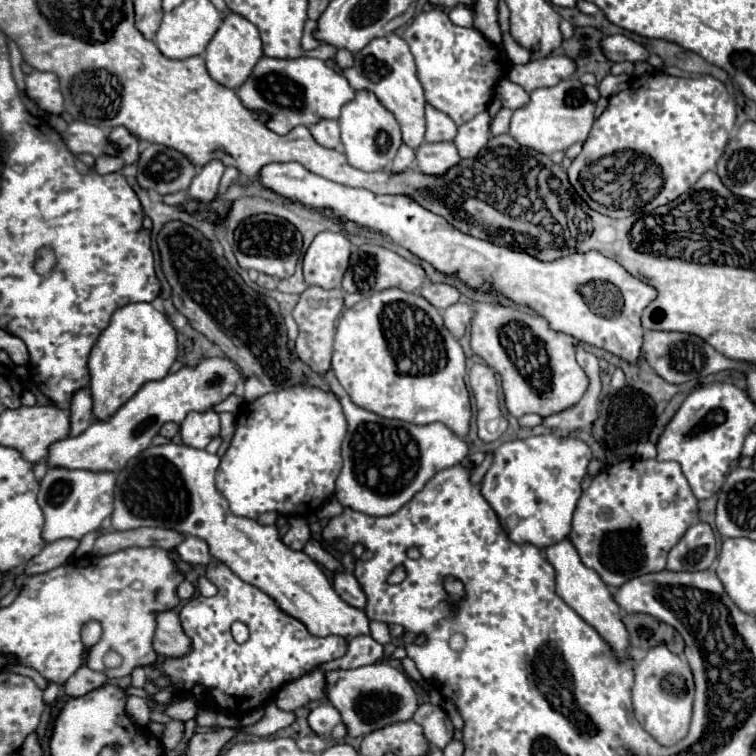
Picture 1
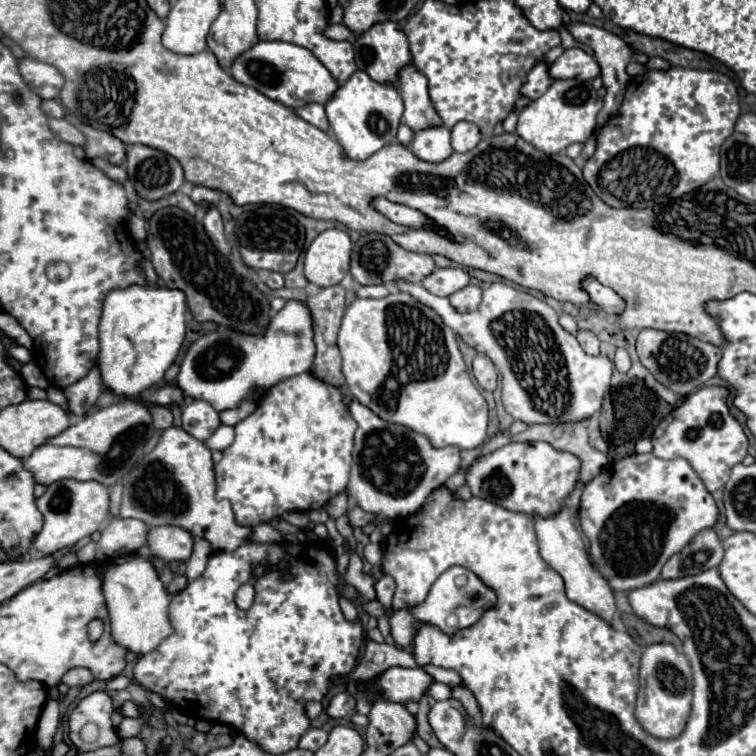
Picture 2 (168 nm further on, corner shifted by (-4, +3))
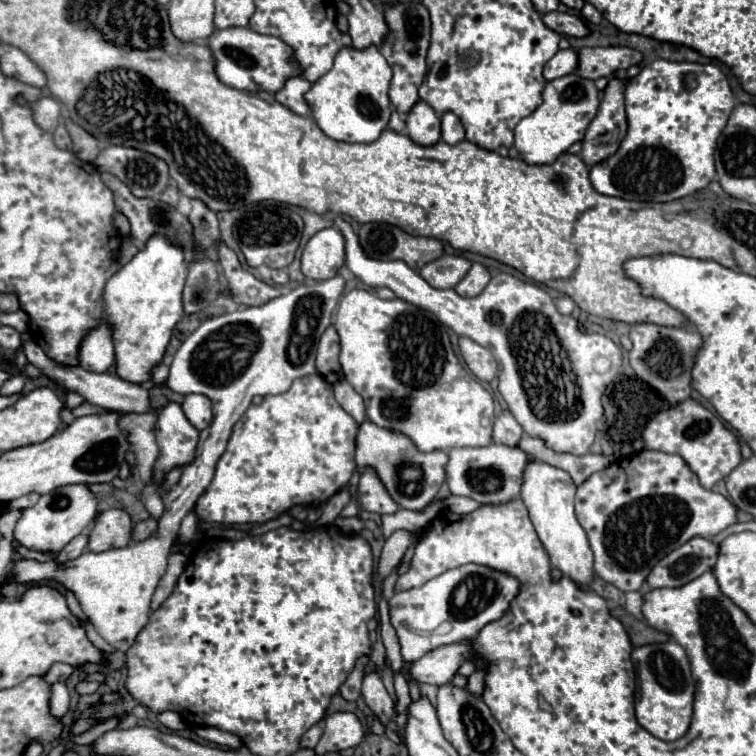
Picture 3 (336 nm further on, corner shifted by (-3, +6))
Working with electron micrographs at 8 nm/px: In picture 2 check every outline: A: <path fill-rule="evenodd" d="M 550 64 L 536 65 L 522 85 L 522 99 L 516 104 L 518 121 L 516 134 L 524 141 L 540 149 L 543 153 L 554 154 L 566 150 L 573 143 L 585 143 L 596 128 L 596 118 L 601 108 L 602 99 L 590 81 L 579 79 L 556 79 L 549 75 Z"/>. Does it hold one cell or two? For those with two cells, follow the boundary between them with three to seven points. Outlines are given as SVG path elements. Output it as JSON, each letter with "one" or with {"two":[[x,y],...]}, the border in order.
{"A":{"two":[[554,80],[538,97],[517,112]]}}

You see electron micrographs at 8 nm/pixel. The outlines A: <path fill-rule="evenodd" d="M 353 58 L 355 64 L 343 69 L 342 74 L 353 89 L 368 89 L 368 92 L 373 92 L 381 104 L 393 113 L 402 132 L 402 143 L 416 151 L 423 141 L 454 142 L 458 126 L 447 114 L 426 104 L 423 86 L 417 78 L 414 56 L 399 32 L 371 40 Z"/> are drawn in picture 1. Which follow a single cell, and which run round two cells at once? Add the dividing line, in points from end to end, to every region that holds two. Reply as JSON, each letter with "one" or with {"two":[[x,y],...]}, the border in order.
{"A":{"two":[[426,104],[424,110],[424,140]]}}

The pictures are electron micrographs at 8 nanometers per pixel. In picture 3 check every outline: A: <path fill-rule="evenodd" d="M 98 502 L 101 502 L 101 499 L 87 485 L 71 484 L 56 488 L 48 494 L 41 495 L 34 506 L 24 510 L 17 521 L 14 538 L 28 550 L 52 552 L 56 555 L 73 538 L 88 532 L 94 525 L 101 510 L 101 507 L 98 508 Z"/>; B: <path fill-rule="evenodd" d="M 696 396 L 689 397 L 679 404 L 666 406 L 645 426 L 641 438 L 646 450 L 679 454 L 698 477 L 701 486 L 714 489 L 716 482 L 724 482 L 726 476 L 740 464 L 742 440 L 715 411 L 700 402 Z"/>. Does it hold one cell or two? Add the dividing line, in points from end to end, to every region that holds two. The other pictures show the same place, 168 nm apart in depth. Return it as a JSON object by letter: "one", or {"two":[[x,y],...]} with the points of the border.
{"A":"one","B":"one"}

